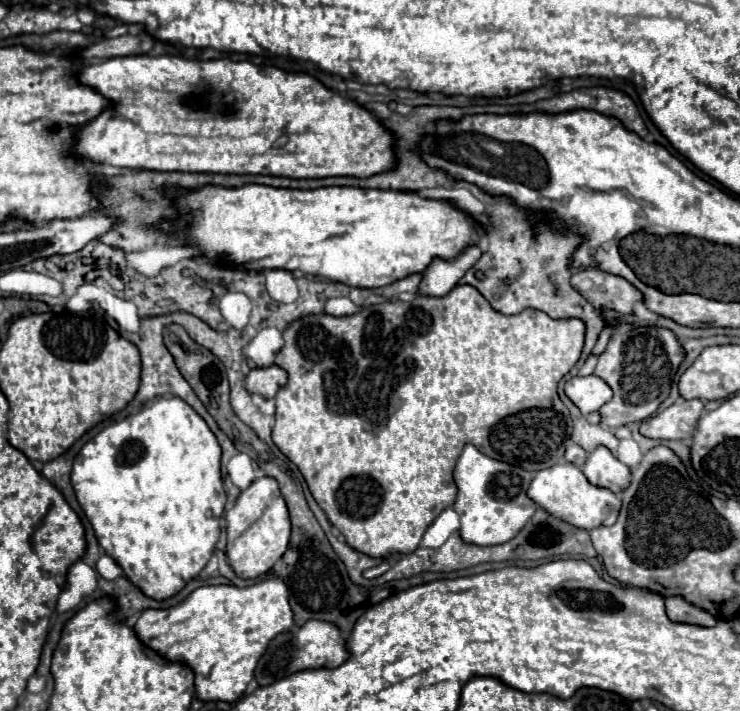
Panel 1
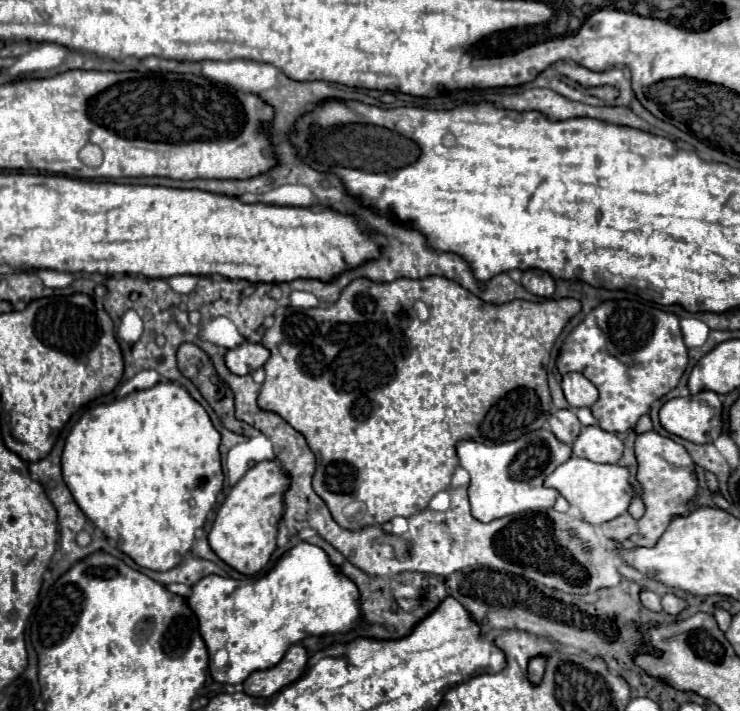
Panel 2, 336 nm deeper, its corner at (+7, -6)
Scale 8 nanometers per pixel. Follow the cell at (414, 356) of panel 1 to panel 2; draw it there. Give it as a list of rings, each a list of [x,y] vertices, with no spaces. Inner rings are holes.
[[[440,276],[422,278],[422,280],[400,278],[396,282],[372,282],[368,278],[356,278],[342,290],[342,296],[332,306],[326,306],[326,308],[288,306],[288,308],[276,310],[274,324],[262,336],[262,344],[270,350],[270,358],[264,364],[266,380],[258,396],[258,406],[280,414],[292,428],[304,434],[310,450],[316,456],[316,474],[312,480],[314,492],[328,504],[332,518],[342,528],[354,530],[360,526],[384,524],[396,516],[408,518],[416,512],[422,512],[434,494],[450,486],[452,474],[458,466],[458,456],[456,456],[458,440],[470,438],[482,444],[502,444],[544,426],[544,422],[550,416],[550,390],[546,382],[546,364],[550,362],[550,352],[556,338],[560,336],[560,332],[564,330],[564,326],[576,312],[580,312],[580,302],[574,298],[544,300],[544,302],[512,300],[506,304],[488,304],[476,298],[472,292],[468,292],[460,284],[448,278],[440,278]],[[416,300],[422,300],[428,306],[430,316],[426,322],[420,322],[416,316],[416,310],[414,310]],[[352,502],[362,502],[366,506],[366,512],[360,520],[348,518],[344,514],[346,506]]]

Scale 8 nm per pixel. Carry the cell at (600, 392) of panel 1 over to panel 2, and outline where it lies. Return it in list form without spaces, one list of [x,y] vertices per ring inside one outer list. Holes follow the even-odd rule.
[[[570,372],[564,374],[562,378],[562,390],[570,406],[582,408],[582,406],[592,406],[598,400],[598,390],[596,386],[580,372]]]

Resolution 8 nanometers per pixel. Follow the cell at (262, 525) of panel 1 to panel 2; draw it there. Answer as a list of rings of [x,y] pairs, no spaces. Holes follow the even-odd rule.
[[[264,460],[254,464],[230,490],[226,500],[216,512],[216,520],[208,534],[210,548],[234,570],[254,576],[270,560],[276,550],[278,524],[284,514],[284,494],[290,486],[290,478],[276,460]]]

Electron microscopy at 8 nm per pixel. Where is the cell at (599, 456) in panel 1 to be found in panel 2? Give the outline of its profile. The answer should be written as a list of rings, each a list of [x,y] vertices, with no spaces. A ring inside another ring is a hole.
[[[586,426],[572,444],[572,452],[580,458],[588,458],[600,464],[616,464],[622,456],[622,442],[616,434],[602,430],[600,426]]]

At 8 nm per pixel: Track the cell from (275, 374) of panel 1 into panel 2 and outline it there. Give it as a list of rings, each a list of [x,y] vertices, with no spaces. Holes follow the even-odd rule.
[[[246,340],[240,346],[228,350],[224,360],[226,360],[226,366],[234,374],[244,376],[244,374],[252,374],[256,368],[264,366],[268,356],[270,356],[268,348],[264,348],[262,344],[252,344],[252,342]]]

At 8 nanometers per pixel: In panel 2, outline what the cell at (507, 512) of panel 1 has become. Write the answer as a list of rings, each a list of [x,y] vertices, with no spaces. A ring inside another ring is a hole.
[[[546,428],[532,430],[532,434],[524,434],[524,438],[518,438],[516,442],[504,442],[496,446],[464,440],[458,442],[456,450],[458,450],[460,466],[470,472],[468,496],[470,496],[472,514],[482,522],[490,522],[508,514],[554,506],[560,494],[558,490],[546,488],[544,478],[550,472],[554,472],[556,466],[564,464],[572,456],[572,448],[560,442]]]

